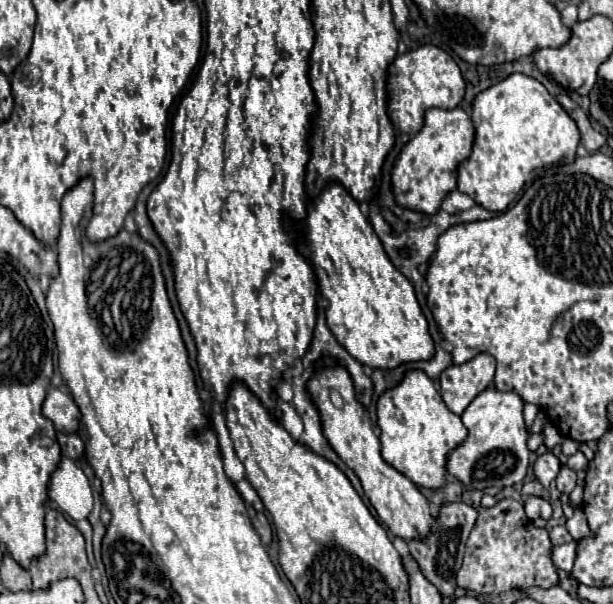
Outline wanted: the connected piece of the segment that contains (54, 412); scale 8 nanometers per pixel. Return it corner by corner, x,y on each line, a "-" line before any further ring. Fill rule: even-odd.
56,388
48,390
48,396
42,406
42,414
54,422
54,428
58,432
76,432
78,430
80,410
76,402
68,394

